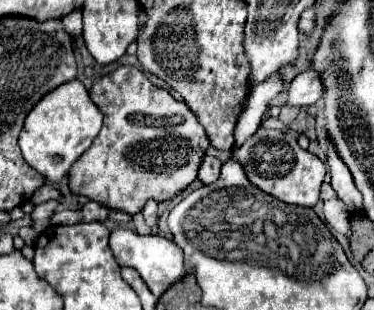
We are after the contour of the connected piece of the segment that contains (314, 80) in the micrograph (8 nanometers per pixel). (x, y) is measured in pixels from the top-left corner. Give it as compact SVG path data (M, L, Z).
M308 69L300 75L294 77L294 81L290 83L288 91L286 91L286 105L288 107L308 107L314 105L320 97L322 97L322 81L320 77Z

